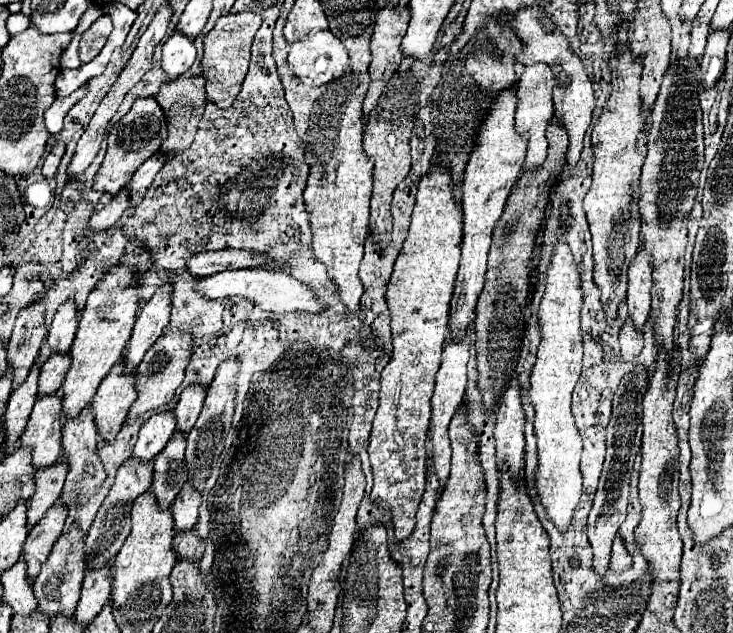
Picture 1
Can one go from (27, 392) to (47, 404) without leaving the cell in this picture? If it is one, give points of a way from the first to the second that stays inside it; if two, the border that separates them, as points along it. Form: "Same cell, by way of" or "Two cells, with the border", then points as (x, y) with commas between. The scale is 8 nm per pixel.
Two cells, with the border (19, 444), (20, 437), (22, 436), (22, 433), (24, 433), (25, 431), (28, 419), (32, 414), (34, 405), (36, 404), (39, 395)

